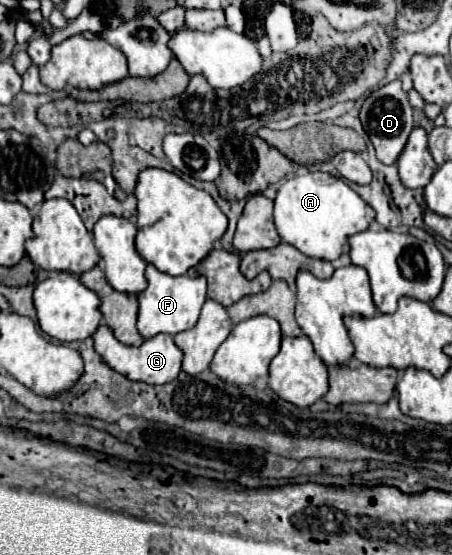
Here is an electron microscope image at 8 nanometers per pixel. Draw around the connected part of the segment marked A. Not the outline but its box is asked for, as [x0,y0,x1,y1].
[275,171,375,261]

